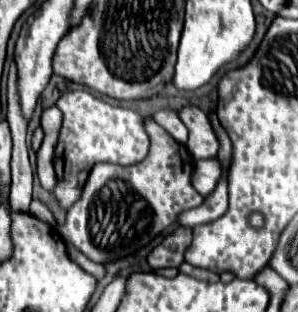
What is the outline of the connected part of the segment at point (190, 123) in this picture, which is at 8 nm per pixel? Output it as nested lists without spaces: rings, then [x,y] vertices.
[[[183,108],[179,112],[179,118],[185,120],[185,126],[189,130],[189,140],[187,140],[187,148],[193,154],[195,160],[203,160],[203,158],[215,158],[219,152],[219,138],[207,118],[205,112],[201,112],[199,108]]]

